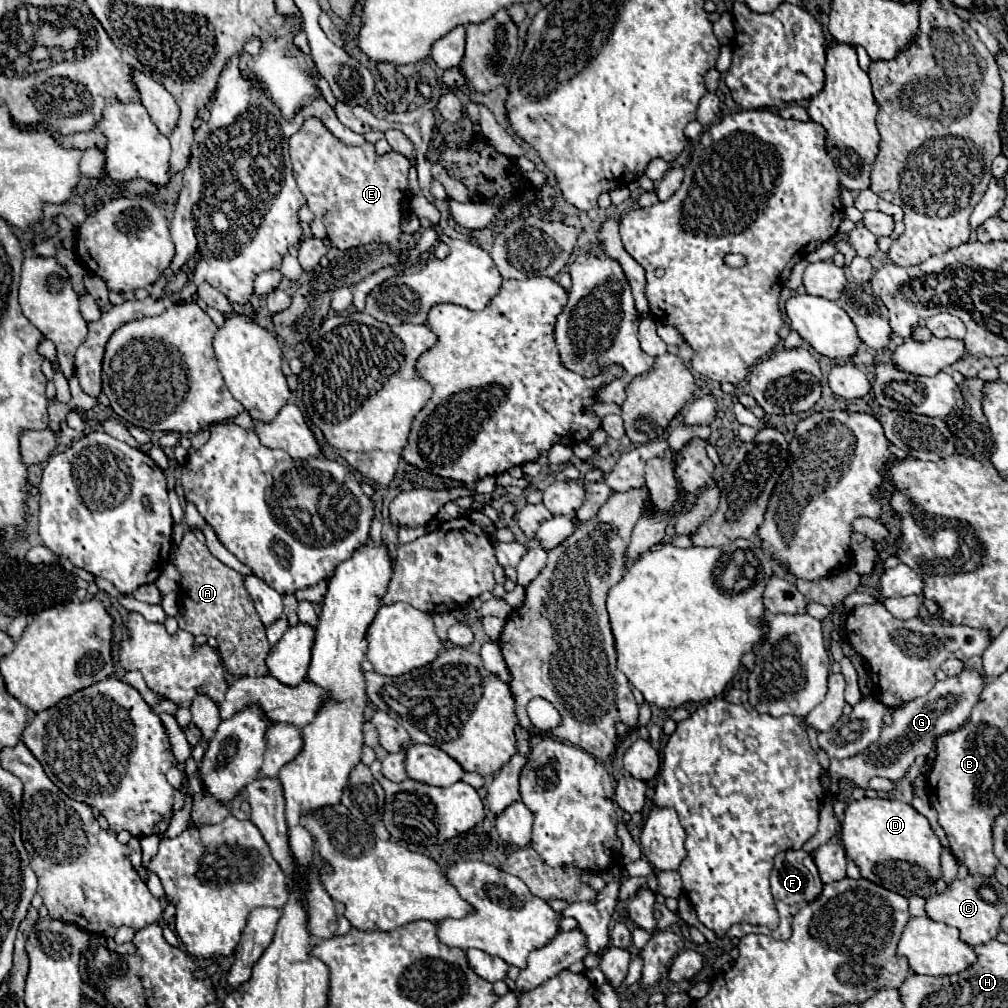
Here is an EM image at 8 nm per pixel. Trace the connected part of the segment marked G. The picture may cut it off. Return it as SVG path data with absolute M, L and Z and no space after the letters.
M978 670L962 672L958 676L936 682L934 688L926 696L920 696L896 708L892 714L892 724L882 726L880 738L872 742L864 752L844 760L832 760L830 776L836 780L848 780L852 786L862 790L868 788L868 782L874 776L882 776L894 782L902 780L916 756L928 756L934 750L938 736L958 730L968 720L972 706L978 702L982 686L984 686L984 678Z

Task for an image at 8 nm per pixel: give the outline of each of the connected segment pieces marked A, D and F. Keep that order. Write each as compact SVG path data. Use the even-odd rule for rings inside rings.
M188 530L172 560L180 572L180 612L176 616L182 630L192 636L212 636L218 640L218 654L228 674L232 676L266 676L266 656L270 652L264 624L254 608L252 598L244 590L242 574L222 564L208 546Z
M864 798L852 800L844 812L840 840L846 856L860 868L860 876L868 882L884 886L904 898L930 896L932 880L940 878L942 844L932 832L928 820L910 804L898 800Z
M786 850L782 854L778 854L774 858L774 870L770 874L770 886L772 886L772 896L774 896L774 902L776 902L776 910L780 914L780 922L778 922L778 928L770 930L768 926L742 926L742 924L736 924L728 930L728 936L736 936L736 938L744 938L746 934L766 934L766 936L772 936L776 940L782 940L782 938L788 938L790 936L790 922L794 918L794 914L800 910L800 906L804 902L812 902L814 898L818 898L822 894L822 882L818 878L818 872L816 872L816 866L812 864L812 856L804 850Z

